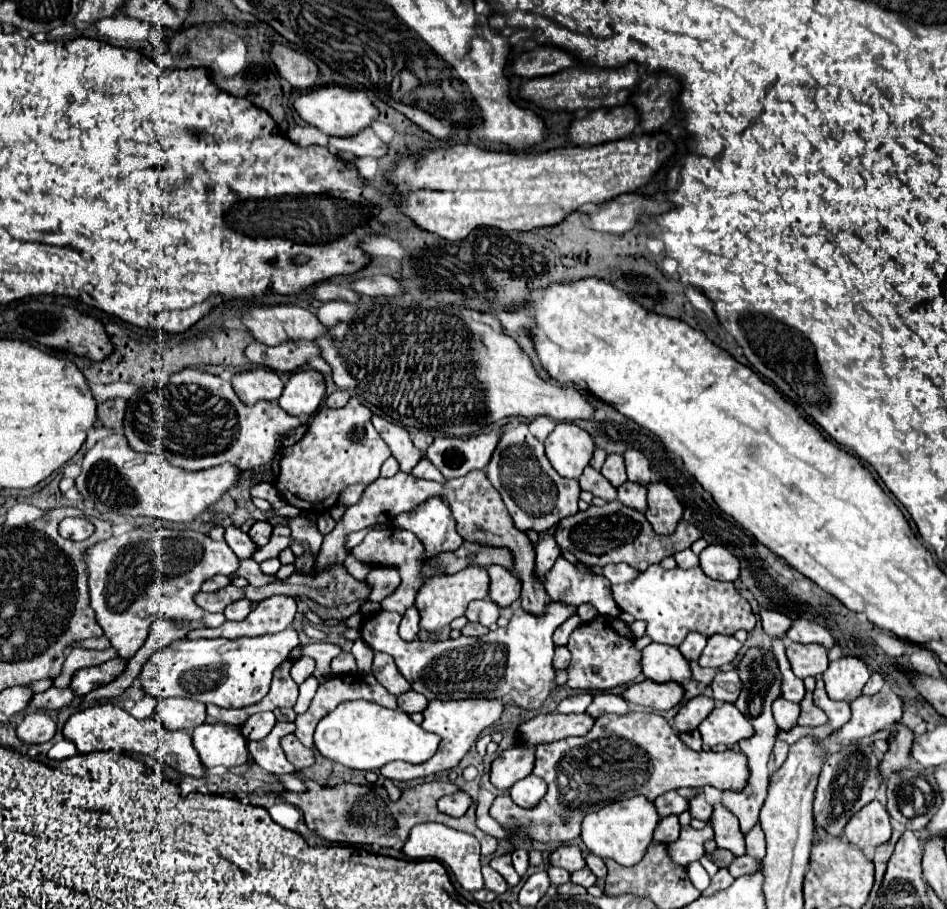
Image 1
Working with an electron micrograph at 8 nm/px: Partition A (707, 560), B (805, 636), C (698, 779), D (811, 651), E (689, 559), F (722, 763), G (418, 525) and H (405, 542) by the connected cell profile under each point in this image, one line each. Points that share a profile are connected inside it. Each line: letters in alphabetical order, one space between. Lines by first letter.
A
B
C F
D
E
G
H

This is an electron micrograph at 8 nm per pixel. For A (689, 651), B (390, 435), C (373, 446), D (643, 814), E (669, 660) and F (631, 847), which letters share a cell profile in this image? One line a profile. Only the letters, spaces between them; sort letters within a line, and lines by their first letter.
A
B
C
D F
E

